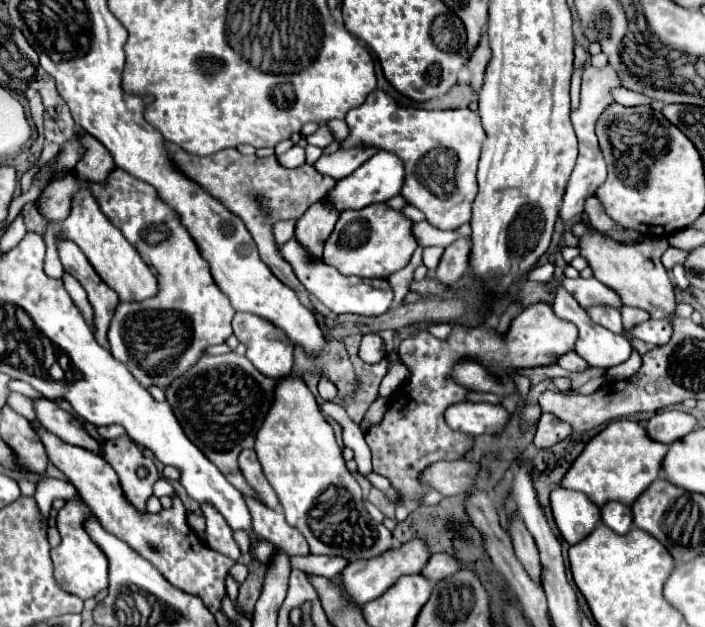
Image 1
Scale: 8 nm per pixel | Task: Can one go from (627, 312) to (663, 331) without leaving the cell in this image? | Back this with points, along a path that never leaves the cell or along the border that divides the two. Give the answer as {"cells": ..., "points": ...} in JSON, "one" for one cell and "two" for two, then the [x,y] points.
{"cells":"two","points":[[630,333],[632,329],[635,329],[640,323],[647,321],[649,318]]}

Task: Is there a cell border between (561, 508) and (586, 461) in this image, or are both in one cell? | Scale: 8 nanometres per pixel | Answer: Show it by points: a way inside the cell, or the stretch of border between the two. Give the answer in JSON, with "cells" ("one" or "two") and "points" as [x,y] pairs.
{"cells":"two","points":[[560,485],[564,489],[584,493],[594,505],[601,508]]}

